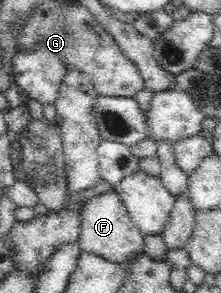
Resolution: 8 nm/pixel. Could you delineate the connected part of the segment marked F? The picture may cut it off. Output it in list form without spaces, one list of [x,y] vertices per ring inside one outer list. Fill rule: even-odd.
[[[113,190],[88,199],[78,210],[77,221],[79,222],[78,239],[81,240],[83,252],[99,254],[107,258],[107,261],[120,263],[132,254],[142,251],[145,236],[130,219],[120,195]]]

